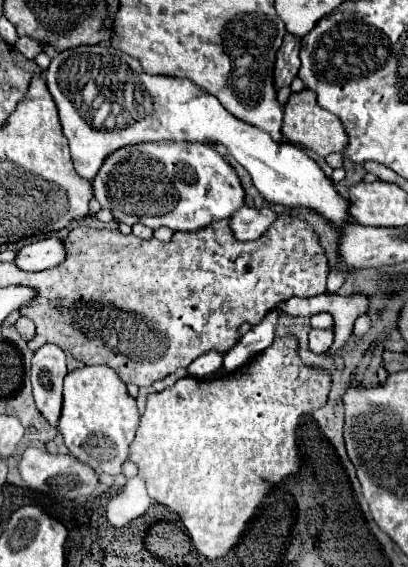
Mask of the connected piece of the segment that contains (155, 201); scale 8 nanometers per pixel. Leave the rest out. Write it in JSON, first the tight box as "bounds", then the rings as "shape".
{"bounds":[92,141,244,231],"shape":[[[146,141],[146,143],[140,143],[140,145],[126,145],[126,147],[120,147],[116,149],[114,153],[110,153],[98,175],[94,177],[92,181],[92,187],[94,187],[94,197],[100,201],[100,205],[104,209],[110,209],[114,219],[118,223],[126,223],[126,225],[136,225],[136,223],[142,223],[150,229],[158,229],[158,227],[168,227],[172,231],[196,231],[196,229],[202,229],[204,225],[216,221],[216,219],[228,219],[234,209],[240,209],[244,205],[244,189],[240,185],[240,179],[236,177],[236,171],[216,153],[216,149],[212,145],[204,145],[204,143],[194,143],[194,141]]]}

